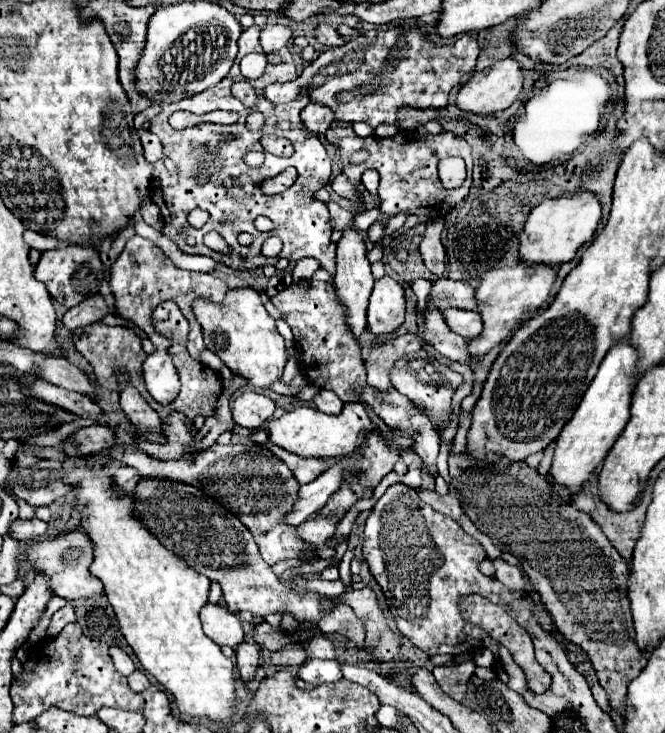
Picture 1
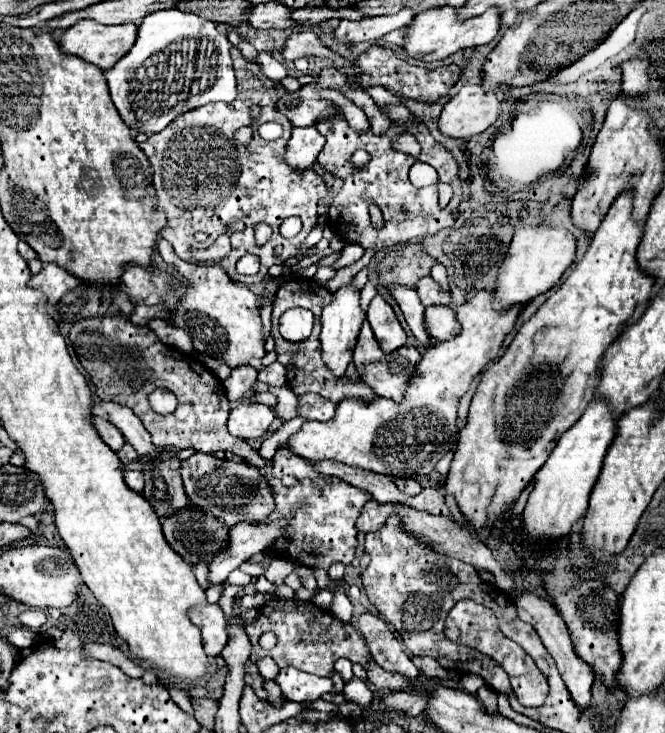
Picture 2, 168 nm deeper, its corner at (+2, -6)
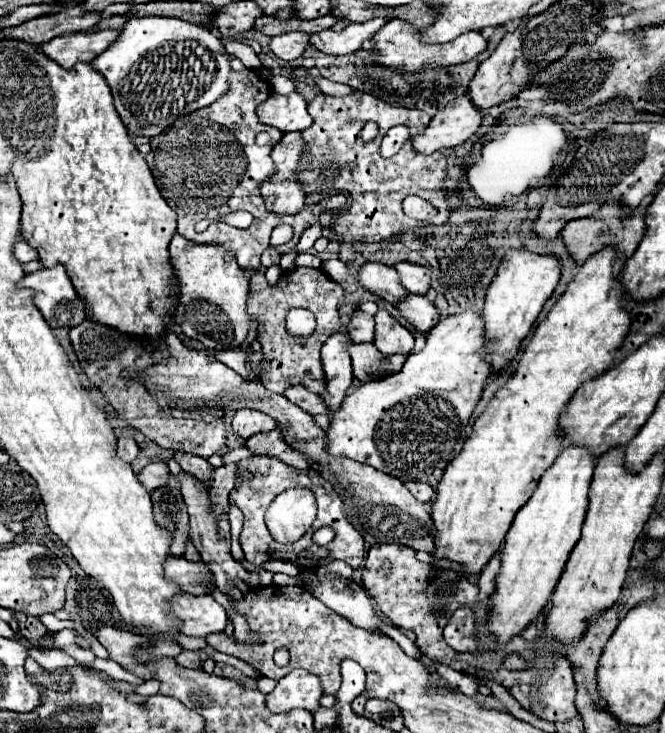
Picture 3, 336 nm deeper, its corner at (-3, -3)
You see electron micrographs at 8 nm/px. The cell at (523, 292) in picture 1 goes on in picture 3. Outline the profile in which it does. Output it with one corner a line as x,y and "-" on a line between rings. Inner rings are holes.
465,311
461,315
443,317
429,331
427,345
421,351
413,351
401,371
369,381
345,397
343,407
333,413
333,421
327,431
327,451
331,455
343,455
355,459
357,463
371,465
387,475
411,481
423,481
431,477
435,469
445,469
459,455
467,439
465,427
491,373
483,357
477,355
483,343
483,317
479,313

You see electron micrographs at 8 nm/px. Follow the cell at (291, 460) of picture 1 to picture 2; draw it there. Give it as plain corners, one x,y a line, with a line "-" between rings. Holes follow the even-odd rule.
94,316
78,320
70,330
70,342
82,368
90,374
96,396
100,400
128,406
142,420
158,448
166,446
182,450
194,446
198,452
206,454
224,450
242,456
248,464
258,468
270,464
270,460
262,458
258,450
250,448
242,438
236,438
226,430
230,406
224,386
212,372
206,372
208,368
196,356
186,356
180,350
162,344
154,332
134,326
126,316
-
156,386
172,390
178,398
178,408
170,416
156,414
146,406
146,398

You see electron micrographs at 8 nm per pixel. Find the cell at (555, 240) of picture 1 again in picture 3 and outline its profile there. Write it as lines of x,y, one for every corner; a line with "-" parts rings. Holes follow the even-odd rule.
515,249
515,251
509,251
501,265
499,265
499,271
495,275
495,279
491,281
489,289
487,289
487,295
485,295
485,307
483,307
483,321
485,321
485,339
487,343
483,345
483,351
479,351
483,355
483,359
491,365
491,375
497,377
499,373
503,373
507,369
507,365
511,363
511,359
519,353
519,345
521,341
529,335
537,315
541,313
543,309
543,303
551,297
553,289
557,287
559,283
559,259
557,257
545,257
545,255
537,255
537,253
529,253
525,249

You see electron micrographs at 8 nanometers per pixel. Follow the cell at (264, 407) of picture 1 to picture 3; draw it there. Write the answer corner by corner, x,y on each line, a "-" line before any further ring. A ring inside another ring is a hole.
239,409
231,421
231,427
233,431
243,437
243,439
249,439
251,435
257,435
257,433
267,433
267,431
273,431
275,429
275,421
261,413
261,411
253,411
253,409

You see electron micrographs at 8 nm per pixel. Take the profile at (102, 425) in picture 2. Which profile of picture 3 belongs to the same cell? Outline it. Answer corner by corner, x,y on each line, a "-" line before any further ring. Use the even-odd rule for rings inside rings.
119,439
119,443
117,443
117,455
123,461
131,463
137,457
137,453
139,453
139,447
137,447
137,443
133,439

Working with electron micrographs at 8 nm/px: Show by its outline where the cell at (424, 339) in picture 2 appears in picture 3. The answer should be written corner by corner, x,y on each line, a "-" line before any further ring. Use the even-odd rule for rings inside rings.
367,261
359,269
357,279
359,279
359,285
365,287
369,293
373,293
373,295
377,295
377,297
381,297
393,305
407,295
407,291
399,283
397,271
393,267
383,265
383,263

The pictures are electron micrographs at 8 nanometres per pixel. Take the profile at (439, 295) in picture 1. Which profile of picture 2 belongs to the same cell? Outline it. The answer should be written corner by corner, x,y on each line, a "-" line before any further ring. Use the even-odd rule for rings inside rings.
426,276
418,282
416,292
424,306
450,306
450,302
452,302
452,294
442,290
430,276

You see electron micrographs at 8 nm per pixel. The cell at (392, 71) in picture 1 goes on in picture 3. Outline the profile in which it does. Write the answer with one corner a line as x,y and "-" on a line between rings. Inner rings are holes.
299,93
267,97
267,101
259,105
257,117
263,125
271,125
281,133
303,131
311,125
311,115
307,113
307,101

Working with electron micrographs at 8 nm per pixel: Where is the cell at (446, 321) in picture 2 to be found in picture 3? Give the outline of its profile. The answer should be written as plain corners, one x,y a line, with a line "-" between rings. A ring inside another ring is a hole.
409,293
407,301
403,301
403,305
397,305
397,309
405,317
405,321
423,335
429,333
431,327
435,327
439,321
439,311
433,303
429,303
425,295

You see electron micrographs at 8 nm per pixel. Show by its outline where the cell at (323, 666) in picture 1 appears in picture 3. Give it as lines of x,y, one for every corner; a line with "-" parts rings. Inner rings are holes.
293,669
287,677
277,683
273,693
267,695
267,709
271,713
285,713
297,707
313,711
319,707
321,695
323,693
319,677
303,669

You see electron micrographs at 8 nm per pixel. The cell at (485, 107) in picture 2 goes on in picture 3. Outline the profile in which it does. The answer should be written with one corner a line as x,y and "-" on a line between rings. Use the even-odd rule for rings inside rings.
467,95
457,97
447,107
439,109
431,119
427,129
417,133
411,143
415,151
423,155
431,155
435,151
443,151
449,147
457,147
465,143
481,125
483,113
475,109

